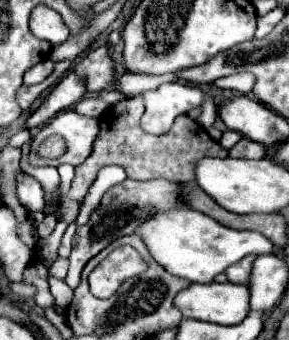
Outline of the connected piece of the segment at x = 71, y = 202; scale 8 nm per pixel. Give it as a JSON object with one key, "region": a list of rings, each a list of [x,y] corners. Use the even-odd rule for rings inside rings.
{"region":[[[129,97],[129,99],[121,99],[119,103],[111,105],[101,117],[99,117],[99,135],[95,139],[93,151],[91,155],[85,159],[85,163],[81,163],[79,167],[75,167],[75,179],[71,183],[71,191],[67,193],[67,197],[61,199],[61,207],[59,207],[59,223],[55,227],[55,231],[47,237],[47,239],[39,239],[37,243],[37,253],[41,257],[41,261],[49,267],[55,259],[57,259],[57,247],[61,243],[63,231],[69,223],[73,223],[79,215],[81,203],[89,191],[89,187],[93,185],[97,171],[101,167],[107,165],[121,165],[127,173],[127,177],[137,179],[137,181],[147,181],[147,179],[159,179],[165,177],[169,181],[175,183],[187,183],[195,179],[195,165],[199,159],[203,157],[227,157],[227,151],[209,137],[209,133],[189,115],[179,115],[173,123],[173,127],[169,129],[169,133],[165,135],[149,135],[141,129],[139,119],[145,111],[143,99],[141,97]]]}

